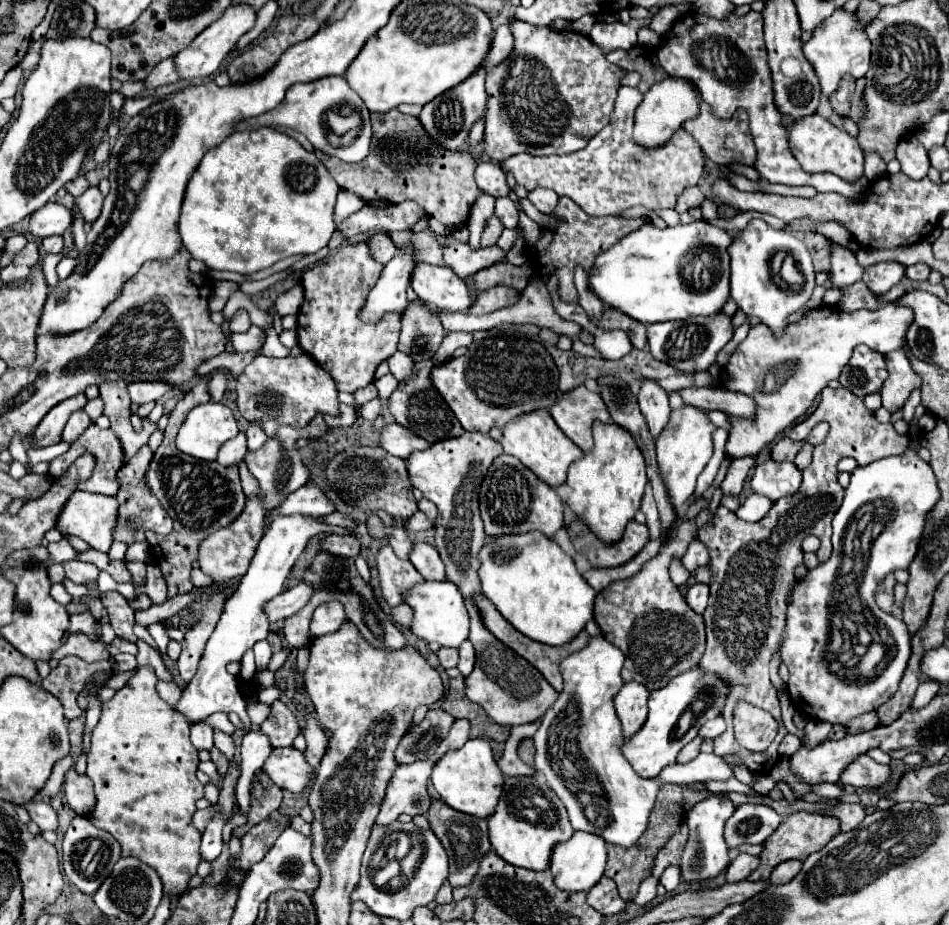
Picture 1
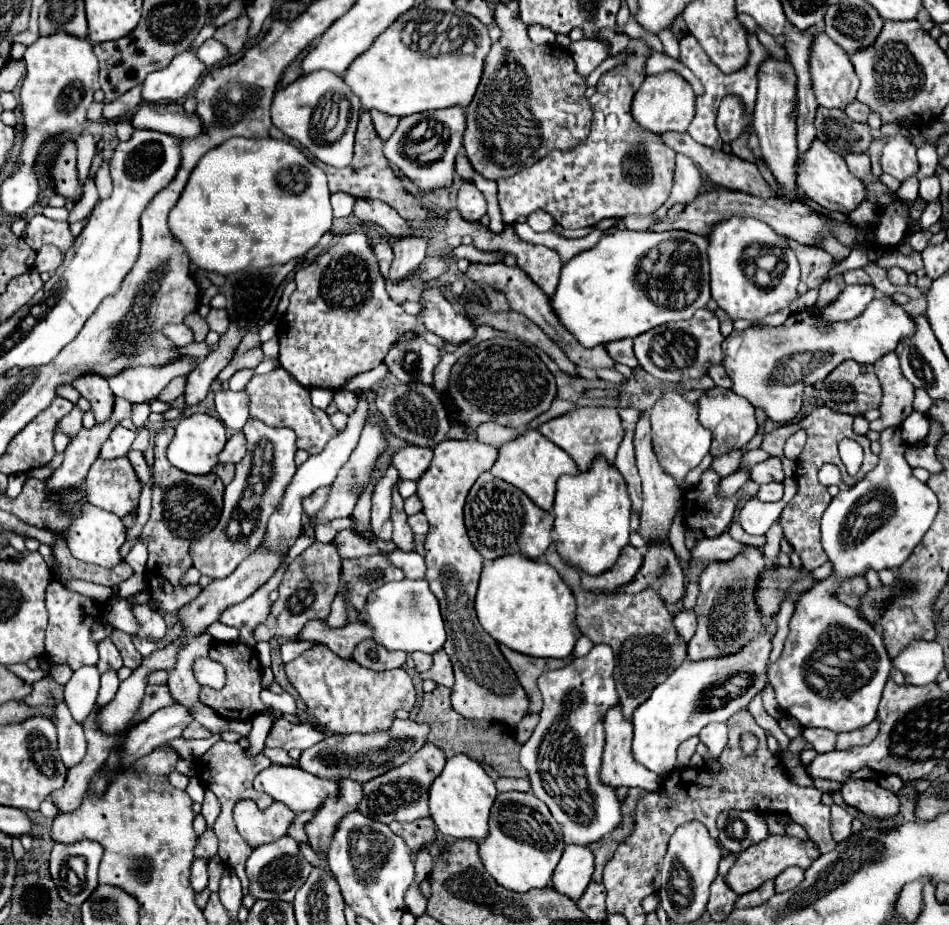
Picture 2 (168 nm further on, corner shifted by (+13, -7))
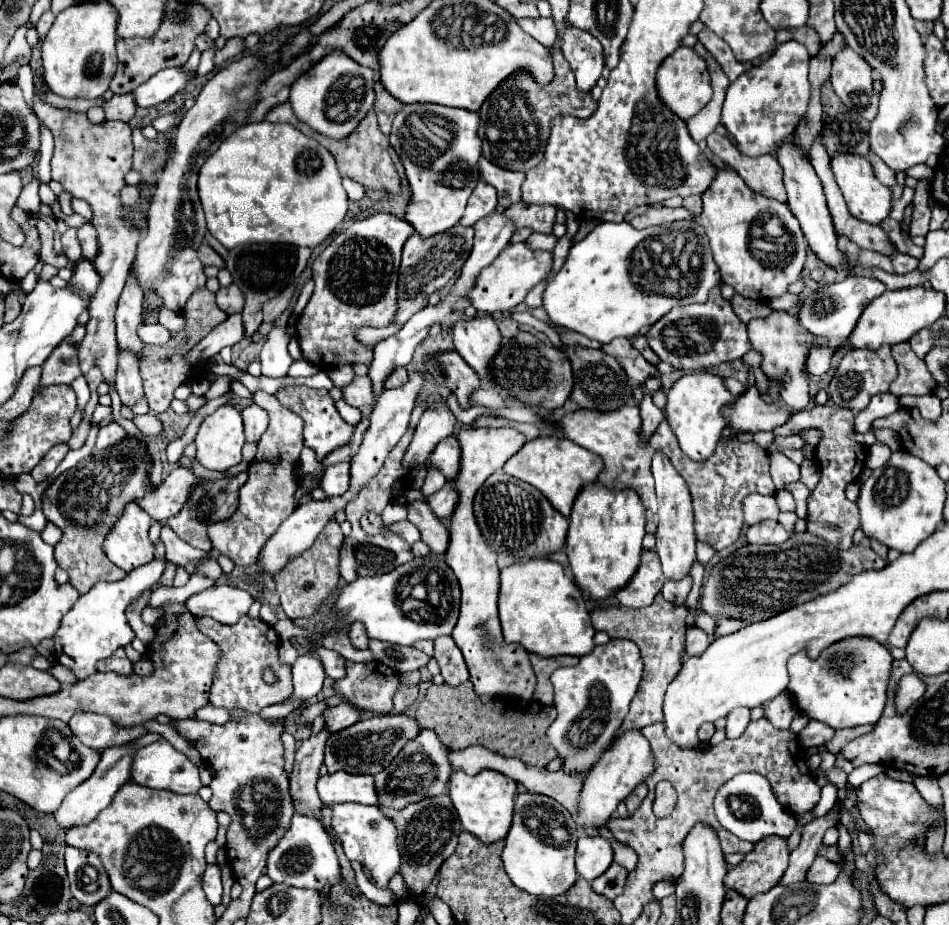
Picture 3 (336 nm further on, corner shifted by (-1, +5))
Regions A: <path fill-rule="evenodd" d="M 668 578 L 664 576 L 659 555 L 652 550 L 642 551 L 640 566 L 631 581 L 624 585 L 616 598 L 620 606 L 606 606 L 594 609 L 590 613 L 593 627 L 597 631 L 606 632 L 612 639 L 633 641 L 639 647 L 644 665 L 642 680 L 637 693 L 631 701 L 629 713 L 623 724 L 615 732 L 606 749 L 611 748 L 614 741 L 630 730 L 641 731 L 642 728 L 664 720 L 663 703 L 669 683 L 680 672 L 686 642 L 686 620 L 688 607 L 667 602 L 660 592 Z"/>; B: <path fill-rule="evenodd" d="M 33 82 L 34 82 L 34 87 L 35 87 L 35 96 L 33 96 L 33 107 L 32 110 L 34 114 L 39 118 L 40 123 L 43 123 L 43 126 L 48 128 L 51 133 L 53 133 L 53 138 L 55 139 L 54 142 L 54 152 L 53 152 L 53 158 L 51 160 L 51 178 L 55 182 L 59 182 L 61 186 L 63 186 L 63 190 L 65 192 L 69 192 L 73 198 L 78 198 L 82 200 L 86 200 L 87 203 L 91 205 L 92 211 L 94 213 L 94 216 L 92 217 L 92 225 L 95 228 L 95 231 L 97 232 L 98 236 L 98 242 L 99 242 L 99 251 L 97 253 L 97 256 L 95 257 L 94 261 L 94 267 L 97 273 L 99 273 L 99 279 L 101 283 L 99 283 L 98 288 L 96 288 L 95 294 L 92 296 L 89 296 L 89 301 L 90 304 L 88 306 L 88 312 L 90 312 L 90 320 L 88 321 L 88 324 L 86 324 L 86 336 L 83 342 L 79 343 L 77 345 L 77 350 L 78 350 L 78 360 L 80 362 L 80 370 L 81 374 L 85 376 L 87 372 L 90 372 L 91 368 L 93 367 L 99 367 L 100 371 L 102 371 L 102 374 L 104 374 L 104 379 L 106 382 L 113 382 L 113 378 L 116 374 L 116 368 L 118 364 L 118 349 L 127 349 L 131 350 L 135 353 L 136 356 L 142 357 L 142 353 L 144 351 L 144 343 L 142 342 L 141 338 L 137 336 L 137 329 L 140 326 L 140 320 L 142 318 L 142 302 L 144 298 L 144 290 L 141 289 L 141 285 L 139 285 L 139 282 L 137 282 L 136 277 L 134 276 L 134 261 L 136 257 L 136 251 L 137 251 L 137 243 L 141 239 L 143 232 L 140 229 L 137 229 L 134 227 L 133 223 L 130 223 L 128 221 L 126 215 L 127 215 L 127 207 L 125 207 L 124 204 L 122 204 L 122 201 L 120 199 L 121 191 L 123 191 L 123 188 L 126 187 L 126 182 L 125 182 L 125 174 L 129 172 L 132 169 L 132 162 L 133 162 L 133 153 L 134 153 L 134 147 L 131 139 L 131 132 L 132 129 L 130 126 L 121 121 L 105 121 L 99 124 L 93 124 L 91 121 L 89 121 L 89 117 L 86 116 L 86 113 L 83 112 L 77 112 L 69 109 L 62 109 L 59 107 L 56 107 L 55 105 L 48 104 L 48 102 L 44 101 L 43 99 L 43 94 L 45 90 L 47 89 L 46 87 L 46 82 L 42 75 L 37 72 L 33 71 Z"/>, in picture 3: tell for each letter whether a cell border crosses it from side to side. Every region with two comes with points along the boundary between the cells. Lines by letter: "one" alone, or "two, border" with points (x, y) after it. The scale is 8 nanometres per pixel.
A: two, border (659, 592), (652, 602), (645, 607), (631, 608), (625, 605), (620, 606)
B: two, border (132, 267), (127, 272), (113, 316), (115, 338), (119, 347)

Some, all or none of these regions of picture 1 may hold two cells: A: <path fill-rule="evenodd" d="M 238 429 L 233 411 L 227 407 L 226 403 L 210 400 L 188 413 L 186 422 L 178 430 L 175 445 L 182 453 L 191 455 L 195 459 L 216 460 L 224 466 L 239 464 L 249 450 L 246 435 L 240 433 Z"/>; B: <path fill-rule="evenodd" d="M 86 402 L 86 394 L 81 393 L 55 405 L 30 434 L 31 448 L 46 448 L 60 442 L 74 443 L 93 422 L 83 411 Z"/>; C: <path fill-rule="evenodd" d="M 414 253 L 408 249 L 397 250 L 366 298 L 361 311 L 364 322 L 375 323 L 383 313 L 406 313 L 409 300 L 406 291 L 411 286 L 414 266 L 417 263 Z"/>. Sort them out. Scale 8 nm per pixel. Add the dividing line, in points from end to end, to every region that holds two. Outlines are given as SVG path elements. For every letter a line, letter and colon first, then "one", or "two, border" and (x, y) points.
A: two, border (238, 431), (218, 450), (216, 459)
B: two, border (82, 409), (76, 410), (65, 422), (61, 432), (62, 441)
C: one

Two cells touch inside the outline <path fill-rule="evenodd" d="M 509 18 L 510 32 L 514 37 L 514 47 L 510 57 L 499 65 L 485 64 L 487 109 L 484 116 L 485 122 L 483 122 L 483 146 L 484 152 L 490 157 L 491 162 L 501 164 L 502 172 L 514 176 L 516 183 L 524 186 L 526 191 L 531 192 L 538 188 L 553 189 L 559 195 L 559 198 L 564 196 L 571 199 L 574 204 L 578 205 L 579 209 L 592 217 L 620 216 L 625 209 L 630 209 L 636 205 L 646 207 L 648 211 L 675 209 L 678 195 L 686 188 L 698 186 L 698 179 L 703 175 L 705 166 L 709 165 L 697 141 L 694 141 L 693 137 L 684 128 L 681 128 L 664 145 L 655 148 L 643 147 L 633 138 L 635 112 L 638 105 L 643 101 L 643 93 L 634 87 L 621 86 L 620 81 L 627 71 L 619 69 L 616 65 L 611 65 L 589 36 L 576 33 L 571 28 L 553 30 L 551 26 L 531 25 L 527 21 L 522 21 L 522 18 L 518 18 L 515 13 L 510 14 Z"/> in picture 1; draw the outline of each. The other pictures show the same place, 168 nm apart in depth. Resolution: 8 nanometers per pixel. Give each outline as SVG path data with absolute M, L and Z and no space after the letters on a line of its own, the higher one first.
M515 13L510 14L510 32L514 37L514 47L512 53L506 61L502 61L499 65L485 64L486 78L485 78L485 91L487 94L487 109L485 111L485 122L483 122L483 146L484 152L487 154L491 162L501 164L508 157L518 155L520 153L529 153L535 156L548 156L548 155L565 155L567 153L574 153L588 145L588 141L592 137L597 136L603 127L608 125L610 121L610 114L614 110L615 100L617 97L618 88L621 87L621 79L626 75L627 71L619 69L616 65L611 65L606 56L600 52L600 48L590 40L589 36L576 33L571 28L564 28L561 30L553 30L551 26L536 26L531 25L527 21L522 21Z
M634 87L617 91L610 121L588 145L565 155L535 156L520 153L501 162L502 172L514 176L526 191L545 188L574 201L592 217L620 216L623 211L640 205L648 211L675 209L677 197L686 188L698 186L698 179L709 165L702 148L684 128L678 129L664 145L645 148L633 138L635 112L643 93Z

